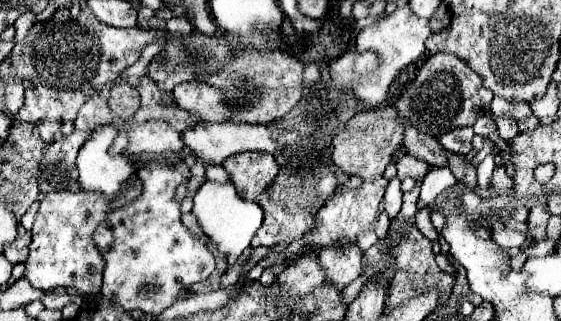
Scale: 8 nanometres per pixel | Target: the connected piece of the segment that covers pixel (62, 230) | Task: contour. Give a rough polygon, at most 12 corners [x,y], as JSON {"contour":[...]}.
{"contour":[[50,192],[32,226],[26,278],[44,292],[98,294],[92,234],[140,196]]}

